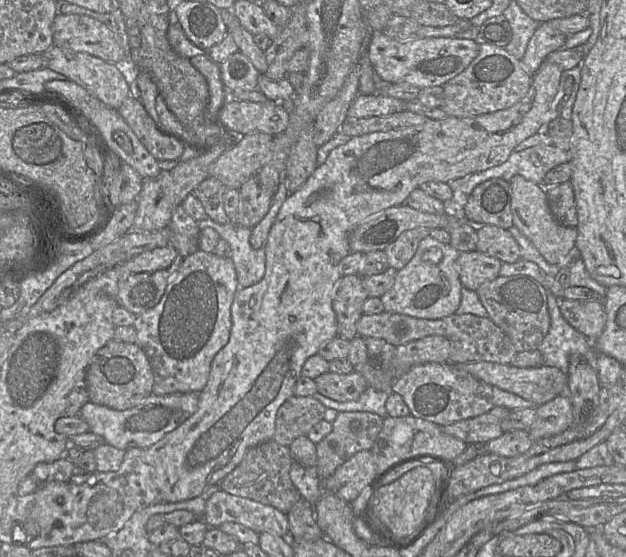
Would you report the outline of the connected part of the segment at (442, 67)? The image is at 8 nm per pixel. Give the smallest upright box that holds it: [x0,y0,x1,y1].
[367,32,479,89]

